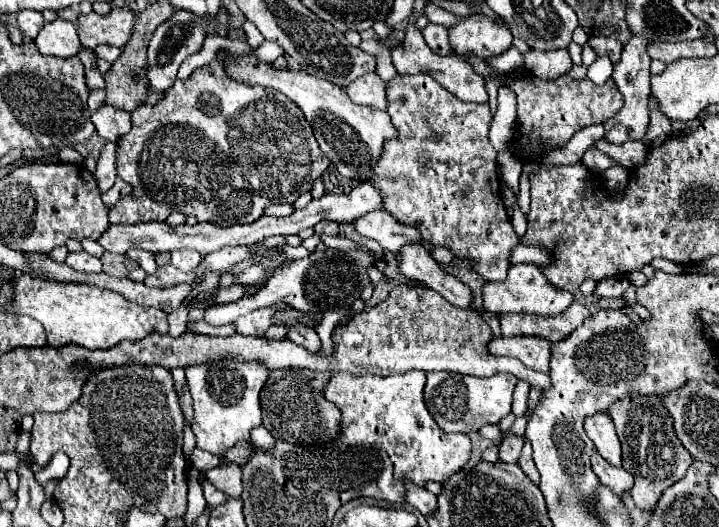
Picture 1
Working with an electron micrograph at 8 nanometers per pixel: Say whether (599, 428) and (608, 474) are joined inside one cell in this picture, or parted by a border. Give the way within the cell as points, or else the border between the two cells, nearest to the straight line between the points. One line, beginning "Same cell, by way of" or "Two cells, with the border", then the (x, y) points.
Two cells, with the border (596, 451), (604, 459), (606, 459), (608, 463), (611, 463), (612, 465), (618, 467), (622, 466)

